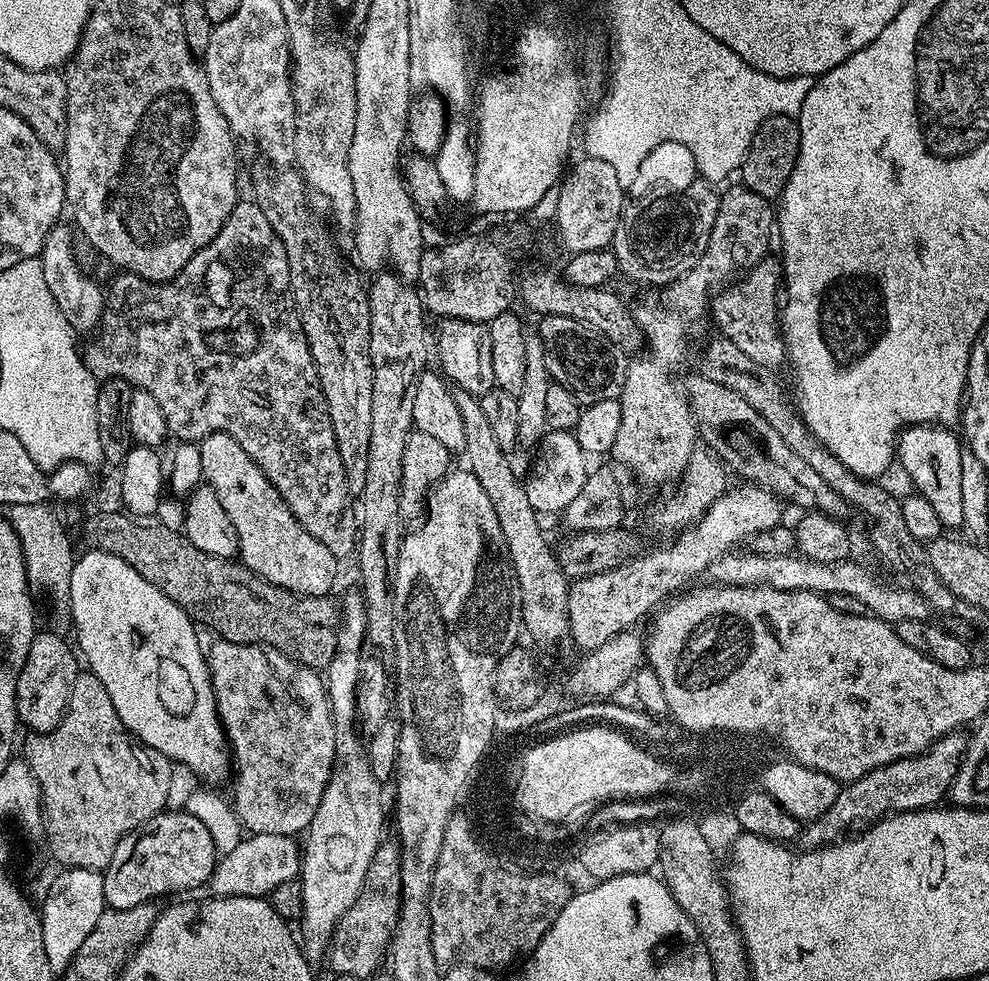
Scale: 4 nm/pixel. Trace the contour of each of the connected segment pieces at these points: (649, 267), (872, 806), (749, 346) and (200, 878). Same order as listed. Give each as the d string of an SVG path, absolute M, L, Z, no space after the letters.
M696 178L685 188L669 191L669 196L643 195L632 198L624 205L618 226L614 230L614 238L610 245L619 275L644 286L663 286L680 280L702 258L706 246L710 242L710 234L714 230L714 218L718 214L720 201L717 189L709 181Z
M959 731L951 732L948 736L943 736L941 740L935 740L925 752L920 752L908 760L895 760L881 768L875 768L866 773L862 778L845 783L840 789L834 804L816 820L805 823L798 837L798 844L801 849L811 850L813 848L823 848L825 844L839 841L845 835L847 828L852 828L855 824L867 826L877 818L887 816L894 812L917 812L923 808L931 808L939 805L940 800L949 795L954 778L960 769L960 762L964 758L966 747L965 737L960 737Z
M769 254L747 269L740 278L742 280L737 279L721 287L711 297L710 320L720 327L717 328L719 335L730 338L730 342L734 342L734 346L738 346L738 350L745 352L754 362L758 362L758 366L776 370L779 364L785 363L786 353L778 300L776 304L776 295L782 292L783 263L774 256Z
M166 810L128 832L103 869L103 898L108 908L130 909L158 897L205 885L216 868L216 841L205 824L188 811Z

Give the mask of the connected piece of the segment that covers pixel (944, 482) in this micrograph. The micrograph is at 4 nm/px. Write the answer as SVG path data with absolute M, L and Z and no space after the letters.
M914 424L900 433L896 441L895 454L898 464L904 467L905 474L912 479L912 484L916 487L913 489L922 498L926 498L930 506L934 506L934 514L938 514L941 525L948 530L956 530L952 528L958 527L964 520L964 456L966 460L966 452L962 447L961 437L957 433L955 436L952 431L953 429L948 426Z

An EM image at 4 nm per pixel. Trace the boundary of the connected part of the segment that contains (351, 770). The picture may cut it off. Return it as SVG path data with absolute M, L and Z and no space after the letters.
M359 591L348 592L344 596L344 604L338 608L338 627L336 630L336 653L326 669L326 687L328 690L328 707L332 713L332 724L336 727L336 754L330 768L328 785L322 794L322 802L302 836L302 859L300 875L302 886L302 906L304 914L304 936L302 935L302 951L309 962L323 961L328 951L328 943L332 940L332 932L337 922L354 906L358 894L362 890L362 882L366 882L366 870L370 870L370 862L385 839L384 836L384 788L374 776L365 745L356 741L352 733L358 724L356 714L356 691L362 679L362 663L360 651L366 648L366 606L363 595Z

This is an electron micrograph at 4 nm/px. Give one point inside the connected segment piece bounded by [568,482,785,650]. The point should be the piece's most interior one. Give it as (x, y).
(600, 606)

